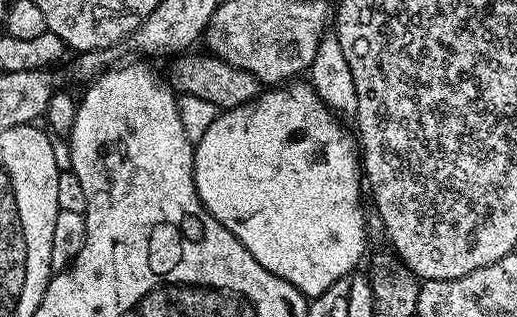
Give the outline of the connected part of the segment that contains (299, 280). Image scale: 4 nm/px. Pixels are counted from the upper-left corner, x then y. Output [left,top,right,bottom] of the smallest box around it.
[194,79,368,299]

